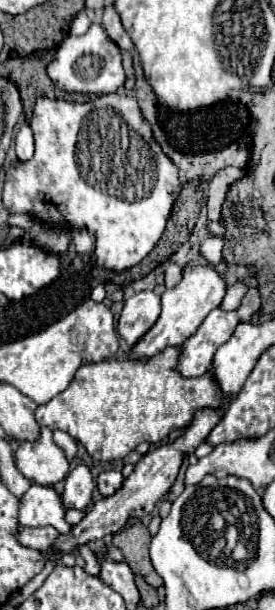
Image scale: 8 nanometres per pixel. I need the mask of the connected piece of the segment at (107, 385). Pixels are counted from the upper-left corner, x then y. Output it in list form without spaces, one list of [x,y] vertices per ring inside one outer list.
[[[167,347],[163,353],[151,357],[149,361],[103,361],[103,363],[87,363],[77,369],[71,385],[55,395],[49,403],[39,405],[35,411],[35,419],[41,427],[49,427],[51,431],[61,429],[69,433],[73,439],[85,445],[87,453],[97,461],[119,461],[129,455],[139,443],[159,443],[167,439],[173,429],[187,429],[201,409],[221,409],[227,403],[225,393],[213,379],[211,369],[199,377],[183,377],[177,371],[181,347]]]

